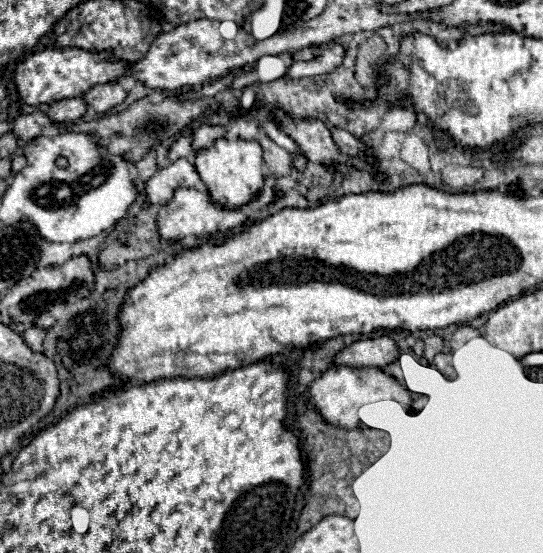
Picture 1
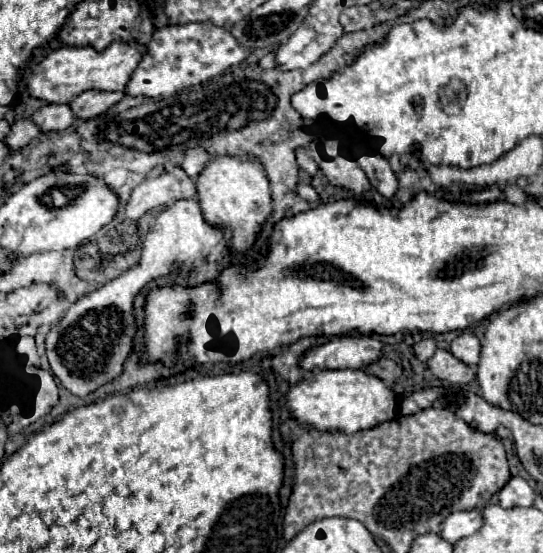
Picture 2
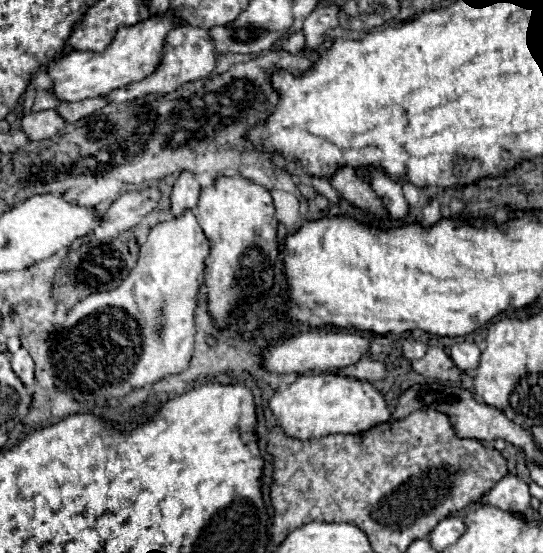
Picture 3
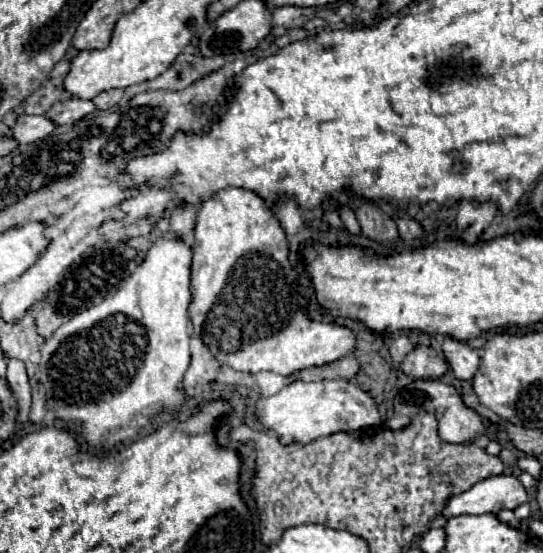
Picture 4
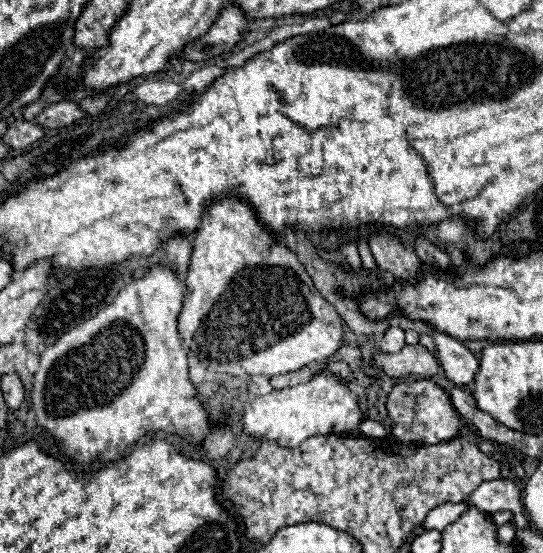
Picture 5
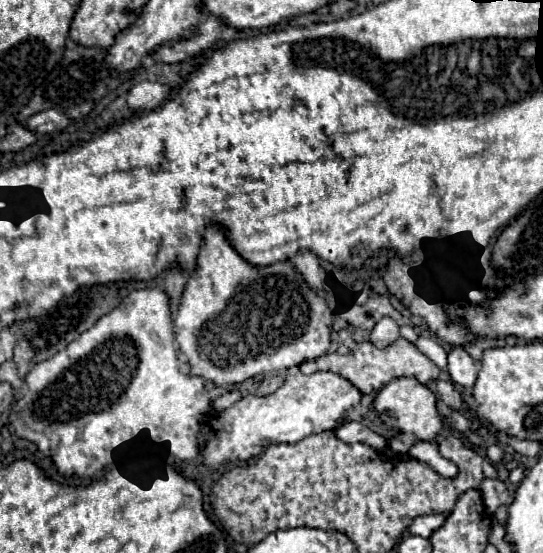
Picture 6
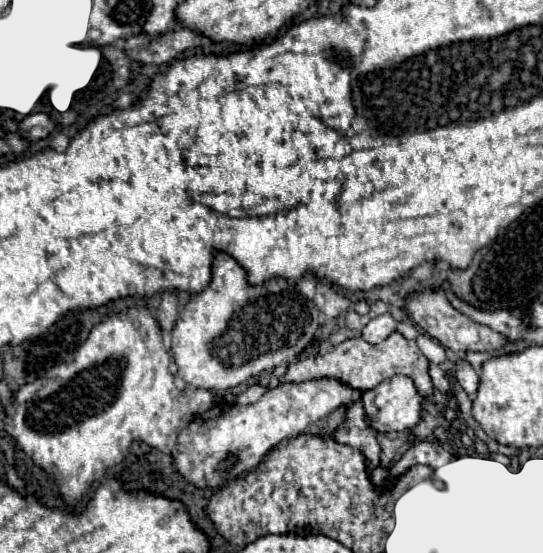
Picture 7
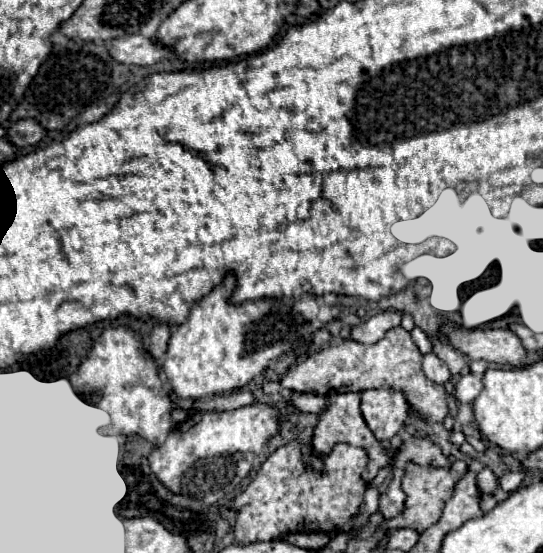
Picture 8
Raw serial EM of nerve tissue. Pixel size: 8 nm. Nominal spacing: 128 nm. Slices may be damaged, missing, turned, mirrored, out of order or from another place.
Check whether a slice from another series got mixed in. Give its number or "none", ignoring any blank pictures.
none

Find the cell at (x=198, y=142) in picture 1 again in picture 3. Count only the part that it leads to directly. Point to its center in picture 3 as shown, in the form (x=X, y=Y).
(x=185, y=194)

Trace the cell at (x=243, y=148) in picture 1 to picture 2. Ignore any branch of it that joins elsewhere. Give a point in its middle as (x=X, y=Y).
(x=234, y=194)

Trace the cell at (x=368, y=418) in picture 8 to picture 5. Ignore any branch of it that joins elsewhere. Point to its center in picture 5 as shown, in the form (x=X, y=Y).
(x=422, y=413)

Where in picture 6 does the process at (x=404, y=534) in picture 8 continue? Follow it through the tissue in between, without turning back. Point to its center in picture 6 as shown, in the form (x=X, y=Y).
(x=424, y=526)

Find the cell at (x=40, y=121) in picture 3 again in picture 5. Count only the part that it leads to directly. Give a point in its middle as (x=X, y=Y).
(x=22, y=135)

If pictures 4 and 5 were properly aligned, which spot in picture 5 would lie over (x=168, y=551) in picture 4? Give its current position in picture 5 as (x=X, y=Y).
(x=168, y=551)

